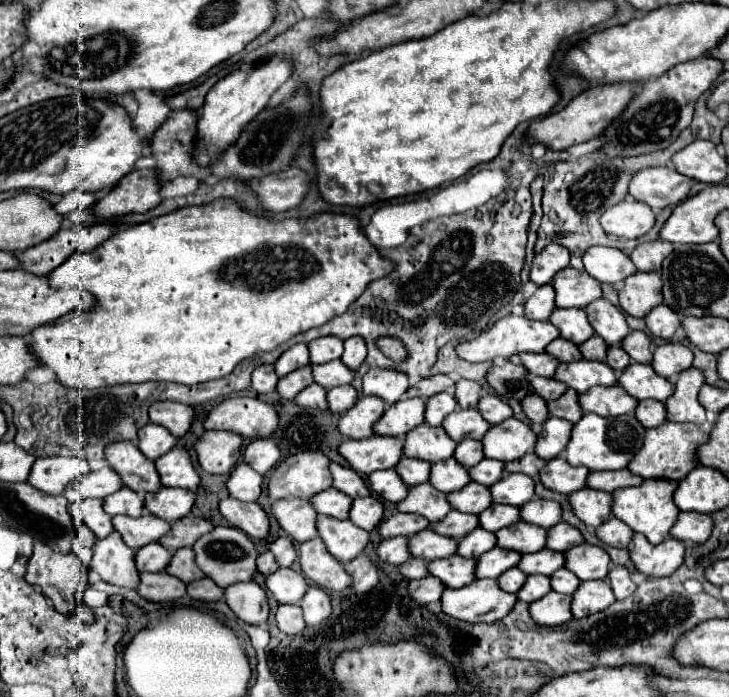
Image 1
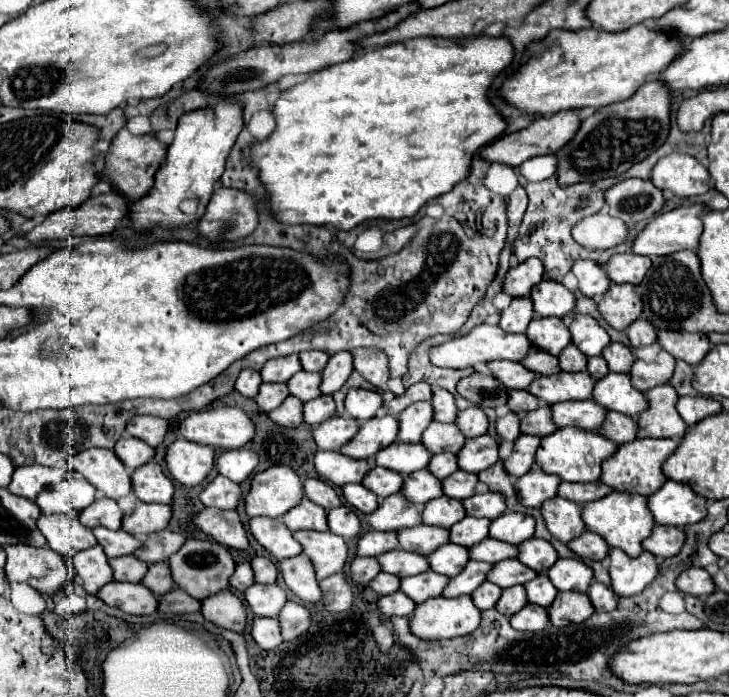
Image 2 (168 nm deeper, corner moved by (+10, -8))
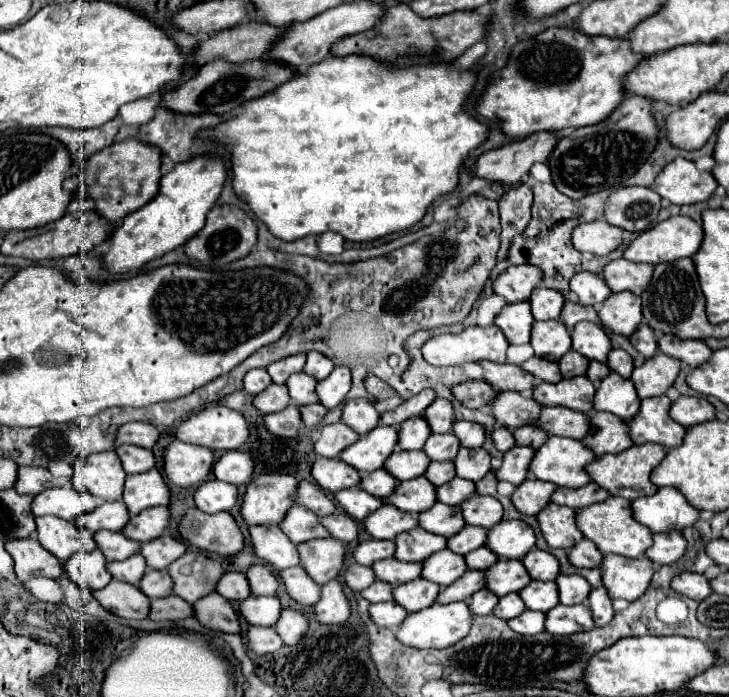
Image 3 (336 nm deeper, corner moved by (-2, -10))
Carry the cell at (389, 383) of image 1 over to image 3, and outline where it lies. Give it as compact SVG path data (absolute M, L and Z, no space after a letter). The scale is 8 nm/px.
M364 398L346 400L346 404L342 408L342 422L346 426L350 426L356 434L364 436L380 424L380 414L376 412L376 408L370 400L364 400Z

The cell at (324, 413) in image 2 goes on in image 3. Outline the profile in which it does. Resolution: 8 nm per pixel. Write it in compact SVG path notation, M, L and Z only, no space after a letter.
M320 402L308 404L308 406L300 406L298 410L300 410L300 416L302 416L304 426L318 426L324 420L326 412L328 412Z

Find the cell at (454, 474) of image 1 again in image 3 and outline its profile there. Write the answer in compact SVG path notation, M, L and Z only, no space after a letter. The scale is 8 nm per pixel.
M424 476L400 482L390 496L382 498L382 504L396 506L398 510L410 514L420 514L428 510L434 502L436 502L436 488L432 488L432 484L424 480Z

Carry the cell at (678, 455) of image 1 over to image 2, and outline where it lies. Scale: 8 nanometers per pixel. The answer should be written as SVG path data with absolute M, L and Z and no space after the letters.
M636 438L634 442L622 444L618 446L618 452L604 462L602 482L620 492L634 492L634 494L650 496L656 490L660 490L662 484L668 480L666 474L662 472L662 466L668 460L668 456L678 448L678 444L680 442L674 438Z

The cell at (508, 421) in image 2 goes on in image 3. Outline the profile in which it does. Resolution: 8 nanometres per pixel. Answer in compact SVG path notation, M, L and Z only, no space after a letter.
M500 426L492 432L492 442L494 446L500 450L500 452L506 452L508 448L514 446L514 440L512 440L512 432L508 432L508 428Z

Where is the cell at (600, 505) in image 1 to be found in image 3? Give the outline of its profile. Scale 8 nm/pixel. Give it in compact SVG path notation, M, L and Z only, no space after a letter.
M548 504L544 510L538 512L536 516L538 524L550 548L570 550L576 542L584 538L580 536L580 530L574 524L574 516L576 516L576 510L564 508L558 504Z

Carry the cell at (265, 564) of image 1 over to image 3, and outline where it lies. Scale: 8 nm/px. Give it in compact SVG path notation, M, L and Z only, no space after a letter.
M226 572L216 584L216 592L230 602L240 602L240 600L248 598L250 588L248 588L248 580L244 580L242 572Z

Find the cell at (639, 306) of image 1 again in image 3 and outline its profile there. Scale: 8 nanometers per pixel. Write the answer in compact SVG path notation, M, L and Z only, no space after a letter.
M618 292L610 294L600 312L598 312L602 326L612 330L614 334L620 336L632 336L632 332L638 328L642 322L642 312L640 312L640 298L632 296L632 292Z

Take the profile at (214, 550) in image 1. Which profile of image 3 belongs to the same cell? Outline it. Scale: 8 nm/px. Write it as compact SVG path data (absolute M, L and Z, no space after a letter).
M188 550L168 566L168 574L174 582L172 594L194 604L214 592L216 580L220 580L224 570L218 560L208 558L200 550Z

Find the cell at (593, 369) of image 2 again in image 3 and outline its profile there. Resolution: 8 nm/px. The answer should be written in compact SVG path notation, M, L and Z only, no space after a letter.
M590 362L590 364L588 364L588 372L586 372L586 376L592 380L594 386L598 386L608 374L610 374L610 370L608 370L606 364L602 364L602 362Z

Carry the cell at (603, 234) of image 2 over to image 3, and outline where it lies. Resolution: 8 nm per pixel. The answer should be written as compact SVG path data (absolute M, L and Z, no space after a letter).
M604 220L584 222L572 230L572 244L578 252L590 252L594 256L606 256L622 242L622 228L612 228Z

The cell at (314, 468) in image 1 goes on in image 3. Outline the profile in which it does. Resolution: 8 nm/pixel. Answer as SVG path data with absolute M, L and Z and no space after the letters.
M262 474L254 478L242 498L242 520L248 526L276 526L284 518L284 512L294 506L292 492L296 484L298 480L290 474Z

